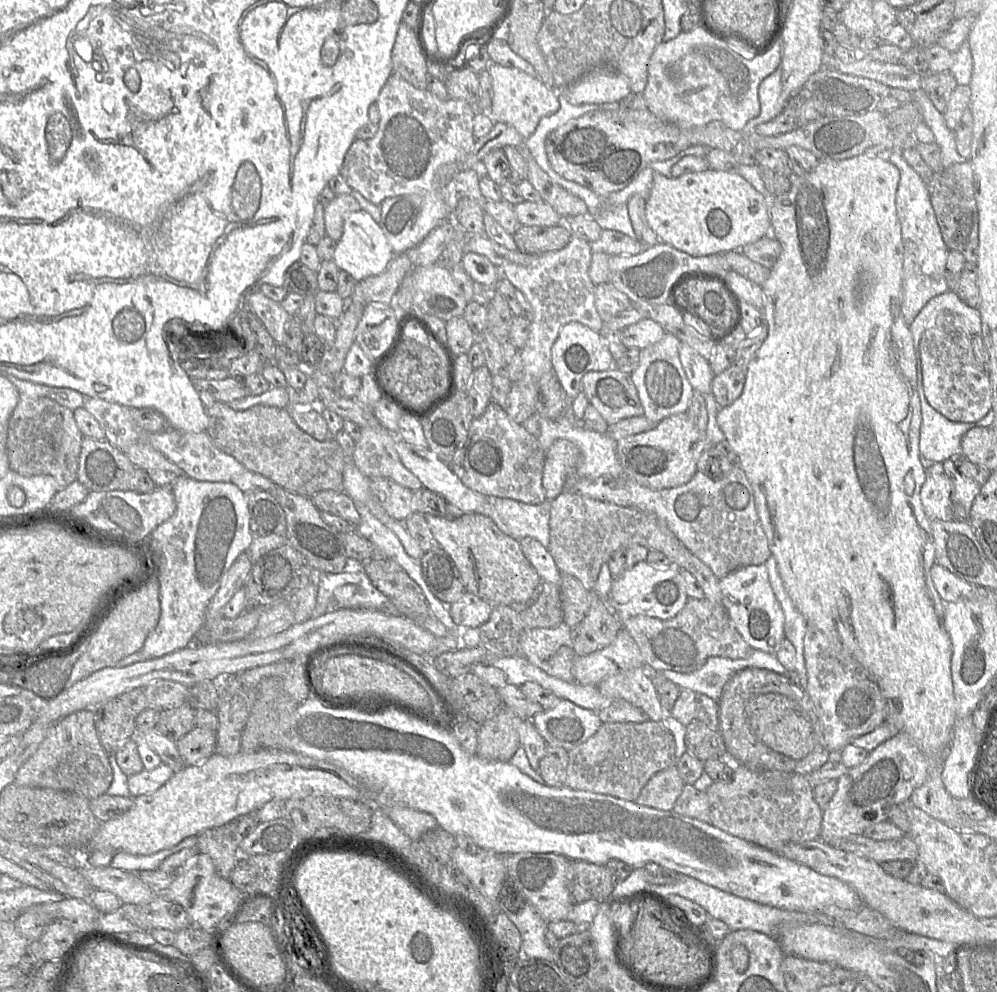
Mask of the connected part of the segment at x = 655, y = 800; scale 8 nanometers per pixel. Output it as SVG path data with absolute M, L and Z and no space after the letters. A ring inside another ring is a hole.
M676 764L656 773L643 787L636 804L672 811L685 786Z

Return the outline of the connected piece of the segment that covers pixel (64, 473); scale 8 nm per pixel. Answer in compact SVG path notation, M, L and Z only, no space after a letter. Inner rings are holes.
M19 395L7 429L6 451L11 471L25 477L53 476L60 489L77 480L83 435L73 411L47 397Z

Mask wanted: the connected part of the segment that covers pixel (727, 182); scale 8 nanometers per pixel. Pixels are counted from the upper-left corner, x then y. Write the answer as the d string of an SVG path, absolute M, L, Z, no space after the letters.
M708 168L678 177L654 171L645 214L661 242L692 256L740 250L771 231L766 199L737 171Z

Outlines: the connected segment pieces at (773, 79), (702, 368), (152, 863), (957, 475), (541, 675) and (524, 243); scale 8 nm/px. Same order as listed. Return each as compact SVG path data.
M781 62L777 69L764 78L759 84L758 96L760 102L760 113L757 117L749 120L740 131L742 137L748 137L755 132L756 126L770 121L782 112L788 102L782 91L782 69Z
M683 342L679 345L679 359L693 390L702 395L710 393L714 374L709 361Z
M191 836L172 848L161 850L152 855L133 855L126 852L116 852L110 867L130 873L157 870L160 864L169 856L184 849L195 847L197 840L198 836Z
M947 459L942 465L952 483L954 520L969 521L972 504L978 496L981 486L958 471L957 459Z
M528 662L523 663L522 673L527 676L527 681L536 682L543 688L553 692L561 700L569 700L585 709L599 712L613 702L613 700L600 693L598 686L561 680L550 676Z
M565 223L555 226L520 226L513 234L517 249L524 253L541 254L564 248L572 233Z

